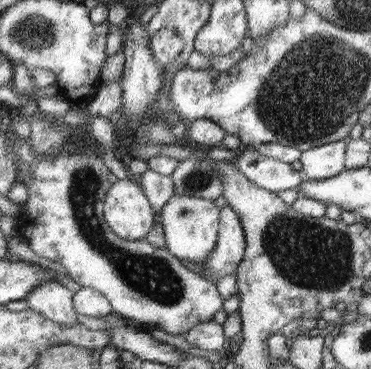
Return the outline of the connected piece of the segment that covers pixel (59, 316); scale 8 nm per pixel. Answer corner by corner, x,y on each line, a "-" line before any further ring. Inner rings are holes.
46,279
25,300
29,309
65,328
73,328
78,323
72,302
73,294
73,291
56,280

